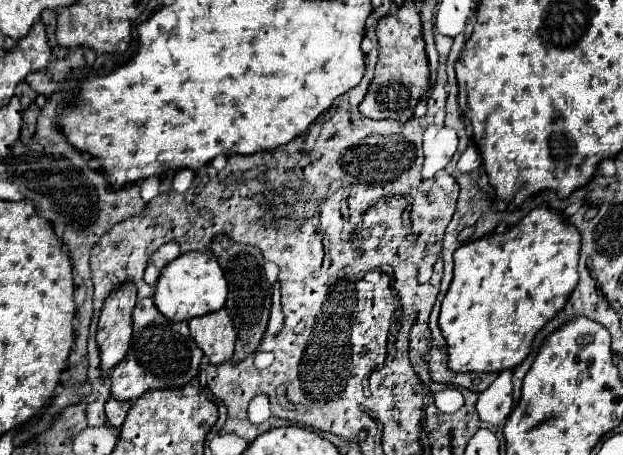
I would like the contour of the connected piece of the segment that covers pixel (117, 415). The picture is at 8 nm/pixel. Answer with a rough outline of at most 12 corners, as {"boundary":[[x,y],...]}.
{"boundary":[[110,398],[106,402],[108,424],[120,428],[130,404]]}

